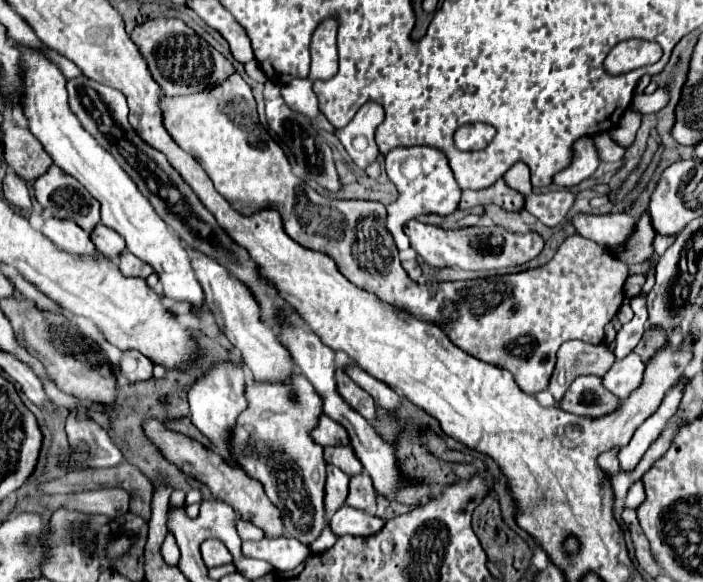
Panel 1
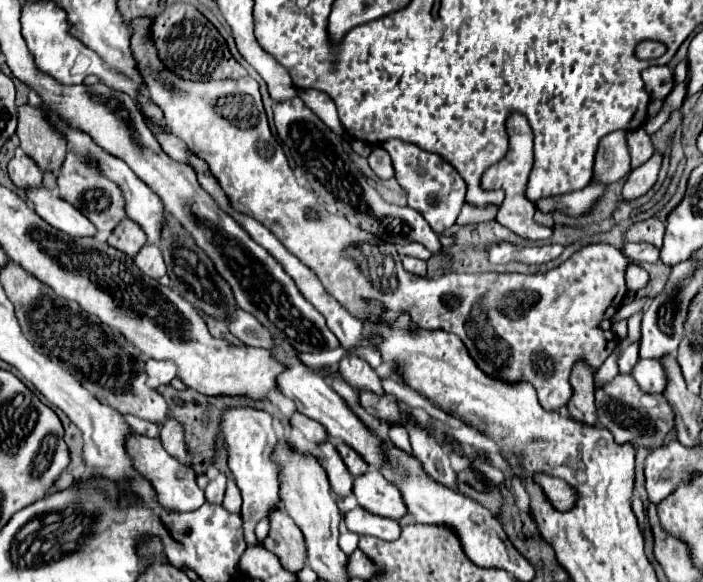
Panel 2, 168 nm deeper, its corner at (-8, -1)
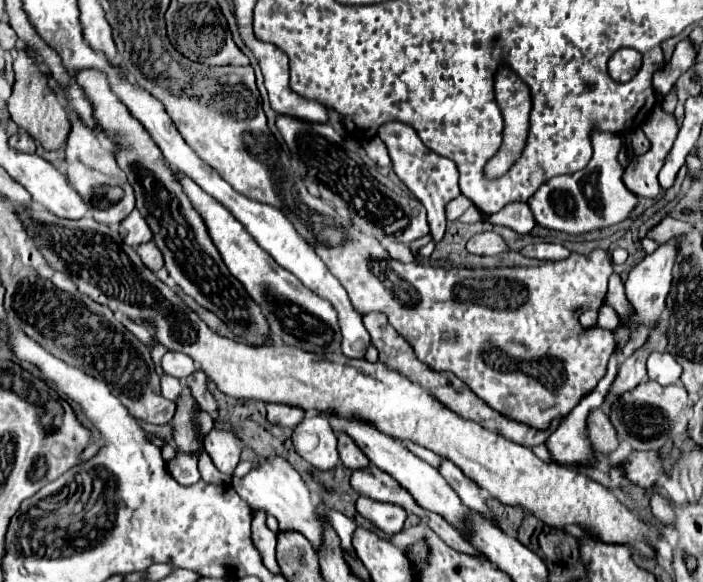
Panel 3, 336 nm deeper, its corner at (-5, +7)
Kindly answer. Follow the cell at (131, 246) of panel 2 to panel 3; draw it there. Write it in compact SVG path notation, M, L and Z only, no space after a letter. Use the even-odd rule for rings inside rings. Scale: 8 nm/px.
M133 210L133 212L121 222L119 232L121 232L121 238L125 240L125 244L129 244L129 246L133 246L133 248L137 248L139 244L145 244L145 242L151 240L151 230L149 230L147 222L143 220L143 216L141 216L137 210Z

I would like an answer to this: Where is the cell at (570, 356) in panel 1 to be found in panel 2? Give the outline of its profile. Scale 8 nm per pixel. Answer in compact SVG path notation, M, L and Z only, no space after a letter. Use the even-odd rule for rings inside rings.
M578 360L572 366L572 396L568 400L570 416L578 422L596 424L596 408L594 408L594 370L586 360Z

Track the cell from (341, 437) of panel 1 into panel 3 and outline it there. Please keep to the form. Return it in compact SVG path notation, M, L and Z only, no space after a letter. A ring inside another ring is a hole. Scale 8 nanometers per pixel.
M265 404L267 420L283 428L295 428L303 420L303 410L287 404Z

